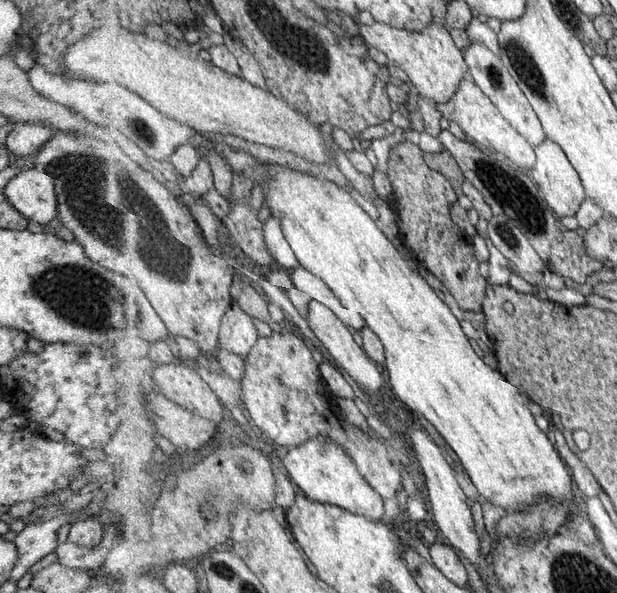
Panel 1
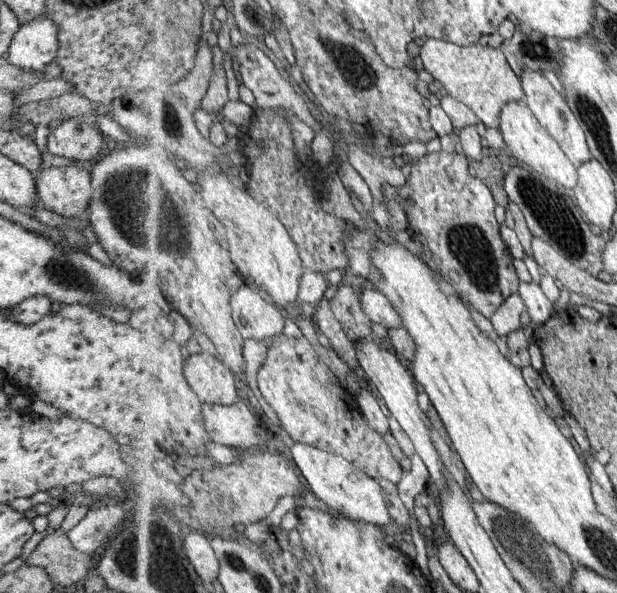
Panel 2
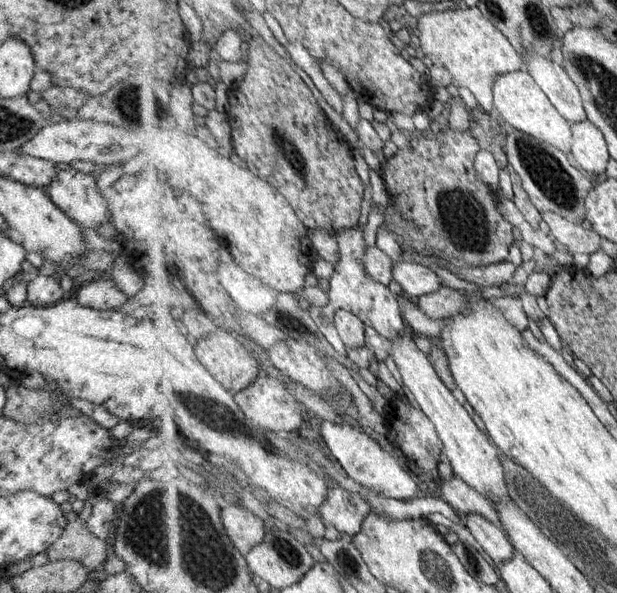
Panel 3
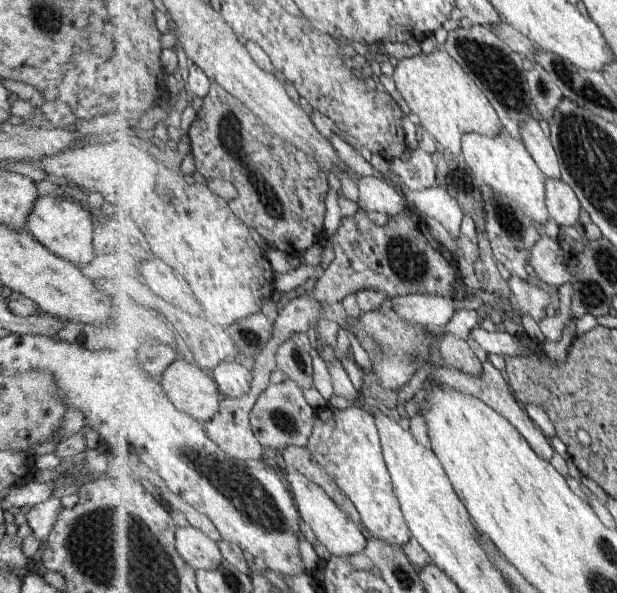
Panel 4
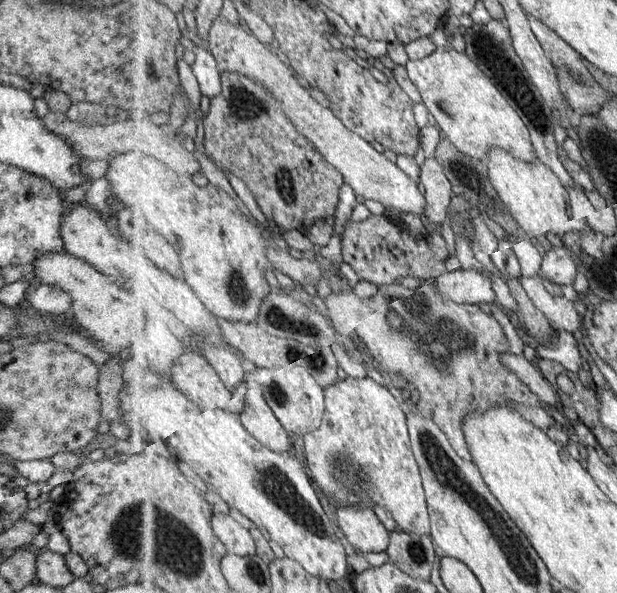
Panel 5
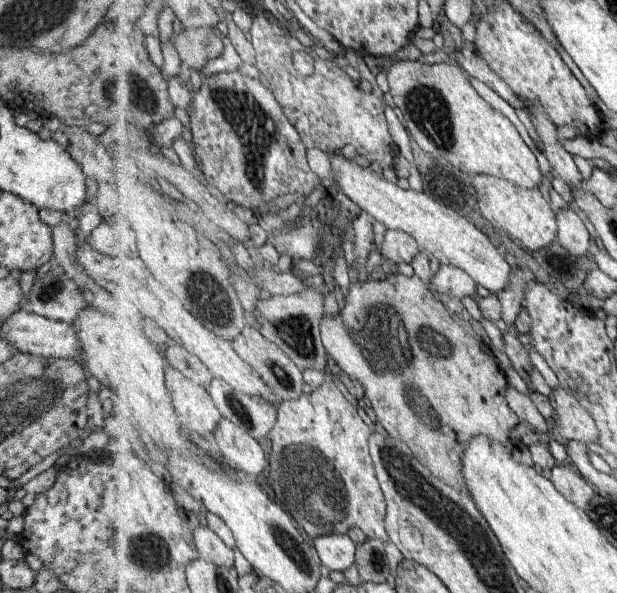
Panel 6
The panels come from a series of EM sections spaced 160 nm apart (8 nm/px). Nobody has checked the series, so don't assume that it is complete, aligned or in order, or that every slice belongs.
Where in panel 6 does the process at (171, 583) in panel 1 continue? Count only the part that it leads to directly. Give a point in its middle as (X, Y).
(211, 548)

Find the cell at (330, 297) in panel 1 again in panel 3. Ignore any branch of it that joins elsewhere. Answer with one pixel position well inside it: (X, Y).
(416, 279)

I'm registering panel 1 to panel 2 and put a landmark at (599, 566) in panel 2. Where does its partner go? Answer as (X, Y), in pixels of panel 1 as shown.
(588, 563)

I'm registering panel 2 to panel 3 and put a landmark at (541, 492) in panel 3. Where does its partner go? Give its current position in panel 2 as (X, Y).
(513, 538)

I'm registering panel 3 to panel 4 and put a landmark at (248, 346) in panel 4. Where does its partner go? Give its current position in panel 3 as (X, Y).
(288, 319)

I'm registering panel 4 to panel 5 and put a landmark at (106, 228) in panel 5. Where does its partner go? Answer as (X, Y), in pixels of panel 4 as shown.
(90, 236)

